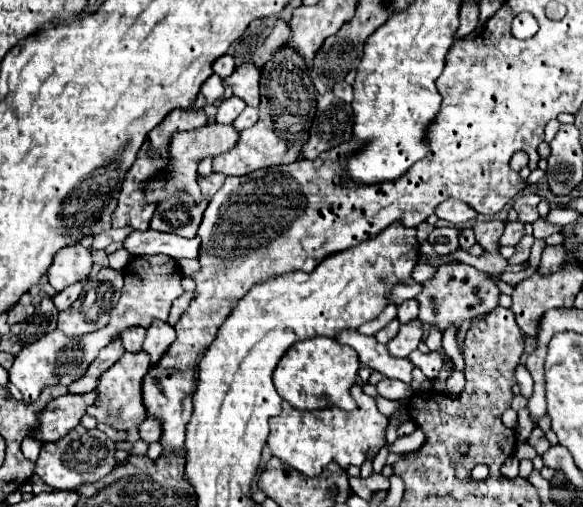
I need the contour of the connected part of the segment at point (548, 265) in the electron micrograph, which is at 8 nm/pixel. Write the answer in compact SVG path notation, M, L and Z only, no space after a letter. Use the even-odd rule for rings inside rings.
M563 244L555 247L546 246L541 254L540 263L536 271L539 271L541 275L549 275L549 273L561 270L563 263L565 263Z

